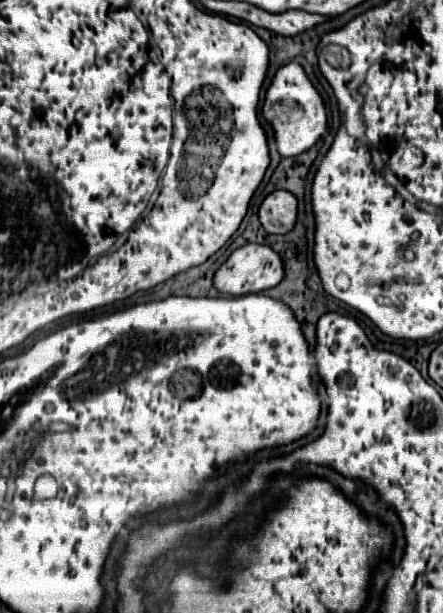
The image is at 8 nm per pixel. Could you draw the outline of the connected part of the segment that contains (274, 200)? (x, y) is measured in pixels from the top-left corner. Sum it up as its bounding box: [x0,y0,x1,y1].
[257,191,297,233]

